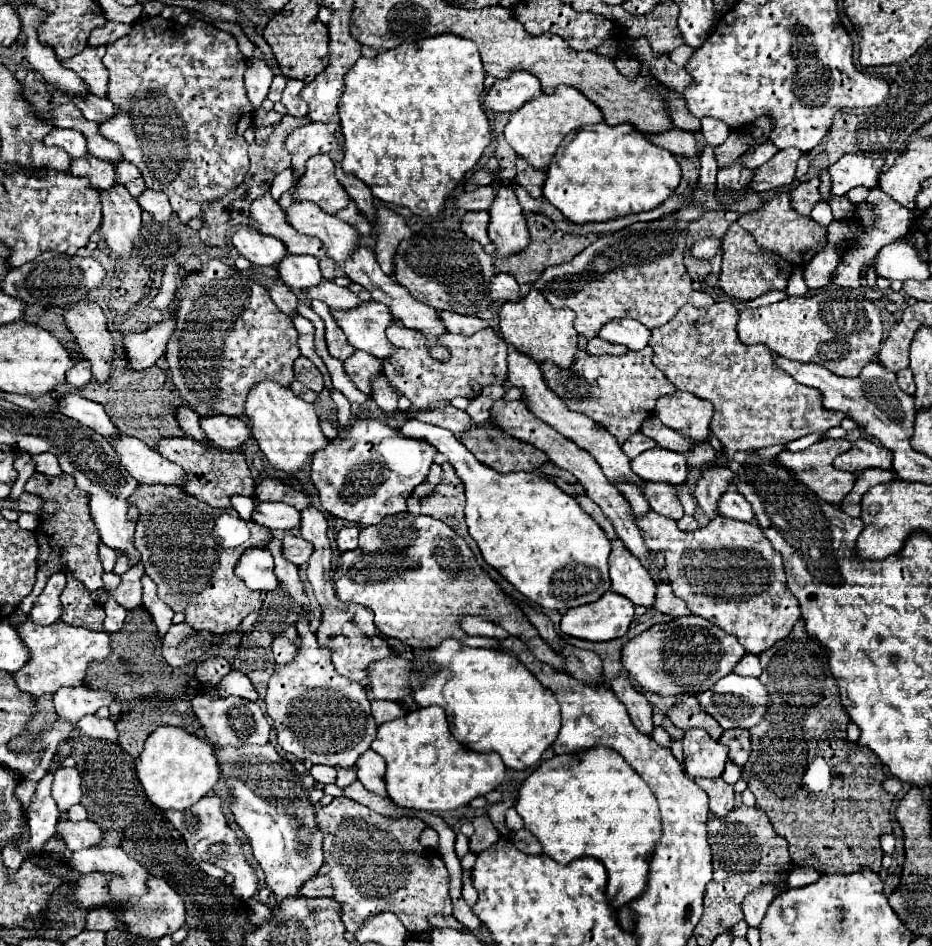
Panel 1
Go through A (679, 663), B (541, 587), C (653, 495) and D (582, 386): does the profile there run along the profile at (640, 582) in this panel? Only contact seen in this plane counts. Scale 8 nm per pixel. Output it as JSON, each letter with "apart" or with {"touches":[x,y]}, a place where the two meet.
{"A":"apart","B":{"touches":[608,567]},"C":"apart","D":"apart"}

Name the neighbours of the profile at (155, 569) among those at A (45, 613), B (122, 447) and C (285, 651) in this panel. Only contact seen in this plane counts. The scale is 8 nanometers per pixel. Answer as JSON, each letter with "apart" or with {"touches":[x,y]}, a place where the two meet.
{"A":"apart","B":{"touches":[161,484]},"C":"apart"}

